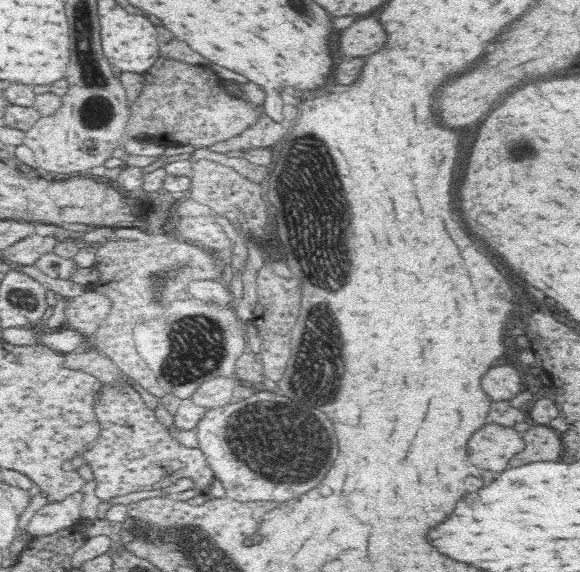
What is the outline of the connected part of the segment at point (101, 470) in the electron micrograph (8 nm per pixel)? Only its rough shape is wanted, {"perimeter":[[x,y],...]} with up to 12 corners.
{"perimeter":[[125,381],[100,383],[99,438],[83,448],[101,500],[217,484],[172,436],[206,408],[181,399],[167,428]]}

